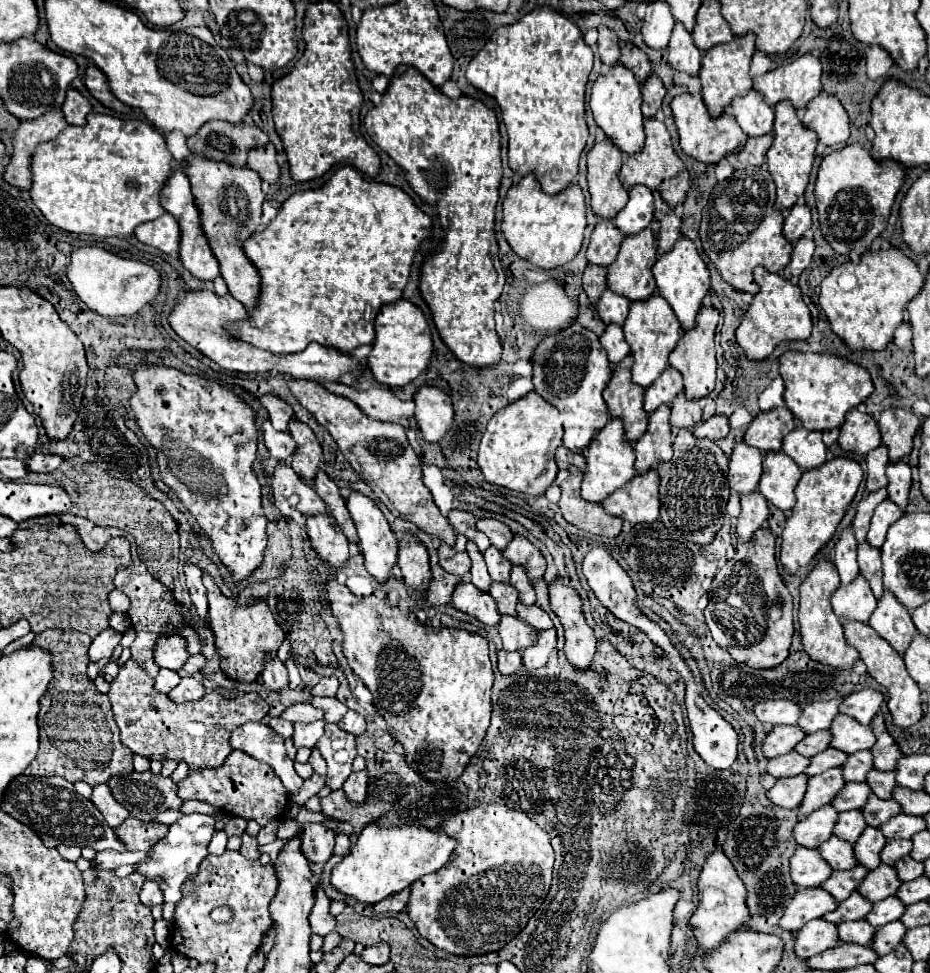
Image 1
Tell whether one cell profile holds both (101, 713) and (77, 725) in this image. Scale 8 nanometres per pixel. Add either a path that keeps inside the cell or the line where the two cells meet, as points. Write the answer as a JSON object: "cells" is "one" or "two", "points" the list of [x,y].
{"cells":"one","points":[[96,709]]}

